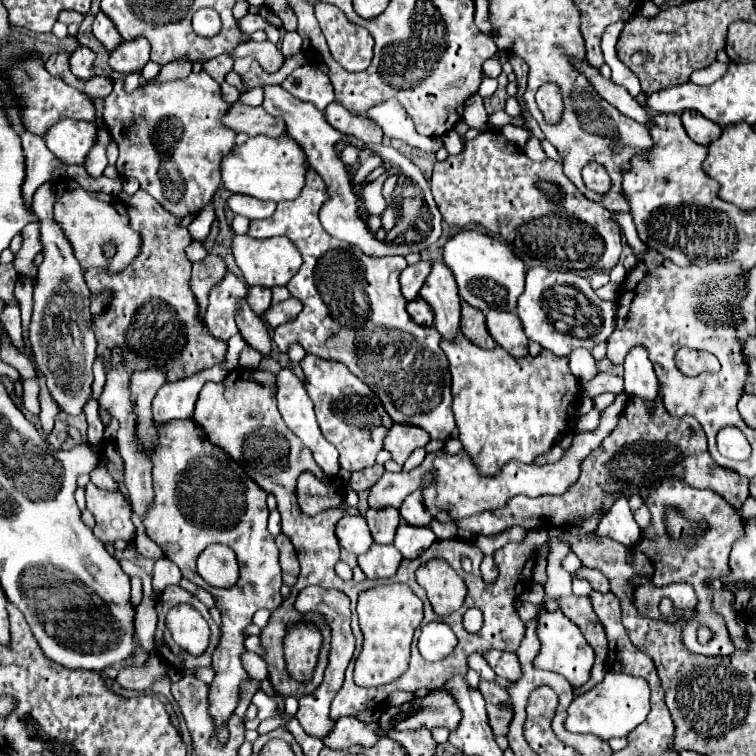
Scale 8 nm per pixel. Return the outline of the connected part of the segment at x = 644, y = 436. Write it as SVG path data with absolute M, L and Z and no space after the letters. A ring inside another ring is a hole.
M662 396L658 398L656 412L652 416L648 416L648 408L644 406L642 400L630 398L626 410L620 414L614 432L604 440L604 444L600 444L600 448L596 448L582 462L580 480L574 486L570 486L562 496L538 496L538 498L514 496L512 500L508 500L504 508L480 512L476 516L458 520L456 526L486 536L500 534L502 530L514 524L526 530L534 530L534 528L550 530L552 526L566 526L578 516L590 518L600 508L610 510L610 506L622 494L630 496L638 492L646 496L646 492L656 488L664 478L678 478L694 488L710 488L716 494L720 494L732 508L740 508L750 496L750 492L746 492L750 480L736 474L734 470L718 466L708 454L704 430L696 420L690 422L688 420L690 418L670 416L662 406ZM614 460L616 460L616 474L612 468Z

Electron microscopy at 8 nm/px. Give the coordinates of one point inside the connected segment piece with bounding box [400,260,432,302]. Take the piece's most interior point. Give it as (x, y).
(411, 280)

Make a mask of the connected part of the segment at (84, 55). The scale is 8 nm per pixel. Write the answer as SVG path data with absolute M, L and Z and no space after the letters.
M76 48L74 54L70 56L70 70L76 78L80 80L88 80L94 76L94 58L96 54L90 48Z

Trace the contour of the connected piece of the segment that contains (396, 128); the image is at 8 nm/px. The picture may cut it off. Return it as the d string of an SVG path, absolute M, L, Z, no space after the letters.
M390 98L372 106L366 114L380 124L380 128L388 138L394 138L394 134L400 132L406 144L420 148L424 152L436 152L442 146L442 138L428 138L416 132L412 118L406 114L404 106L396 98Z

